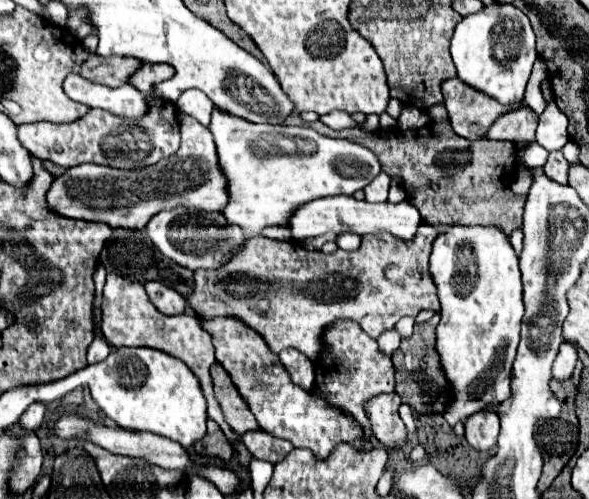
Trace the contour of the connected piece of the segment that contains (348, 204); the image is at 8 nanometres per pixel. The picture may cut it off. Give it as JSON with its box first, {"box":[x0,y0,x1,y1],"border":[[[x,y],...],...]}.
{"box":[291,195,423,241],"border":[[[337,195],[337,197],[323,197],[323,199],[315,199],[305,203],[303,207],[299,207],[293,217],[291,217],[291,235],[297,241],[305,241],[317,235],[325,235],[325,233],[357,233],[357,235],[365,235],[365,233],[379,233],[379,231],[387,231],[393,233],[395,237],[407,241],[415,235],[415,231],[419,229],[419,225],[423,223],[423,219],[419,217],[419,211],[407,203],[369,203],[369,201],[357,201],[351,195]]]}

